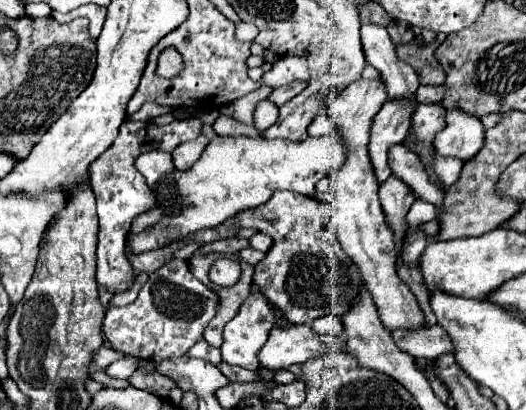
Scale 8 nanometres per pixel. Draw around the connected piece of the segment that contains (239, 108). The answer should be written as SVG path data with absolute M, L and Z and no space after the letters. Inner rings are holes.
M261 86L258 90L254 90L254 92L246 94L244 98L240 98L240 100L234 100L234 102L230 102L230 104L224 104L224 106L220 108L220 112L222 112L222 114L228 114L228 116L232 116L234 120L240 120L240 122L252 124L254 106L256 106L260 100L267 98L268 94L270 94L272 90L274 89L269 86Z

